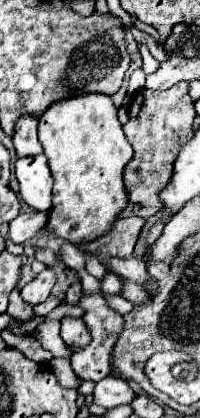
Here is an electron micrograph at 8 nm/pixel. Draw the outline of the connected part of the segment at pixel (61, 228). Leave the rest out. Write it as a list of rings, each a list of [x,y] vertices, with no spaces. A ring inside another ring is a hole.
[[[94,93],[50,105],[38,123],[38,137],[54,177],[48,227],[74,245],[108,233],[126,207],[124,167],[132,159],[132,149],[116,113],[110,97]]]

